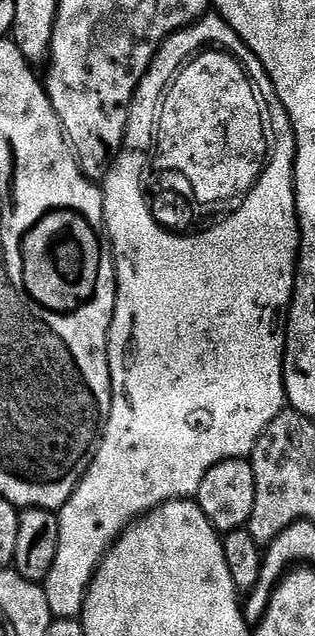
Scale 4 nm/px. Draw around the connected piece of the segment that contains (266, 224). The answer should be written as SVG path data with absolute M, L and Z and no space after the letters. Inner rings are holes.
M206 16L200 22L194 22L192 26L178 30L168 40L162 42L161 49L153 57L153 63L143 76L133 97L133 103L129 106L129 127L125 130L125 142L128 146L141 146L140 143L145 142L145 138L141 138L141 130L145 130L145 118L153 118L153 126L151 126L149 148L143 152L143 166L141 166L141 154L137 154L137 150L121 150L113 159L113 165L109 167L109 172L103 179L105 229L117 268L117 303L109 325L109 371L113 385L113 403L108 420L105 422L105 433L101 435L101 442L97 446L97 455L81 477L81 483L75 488L75 492L65 501L65 505L57 514L59 550L55 556L55 564L51 564L51 572L43 583L47 604L51 604L54 619L77 618L80 615L81 606L85 603L85 591L89 588L93 573L97 571L97 565L117 541L118 536L129 527L130 522L140 518L142 514L148 514L165 502L174 502L177 498L192 499L199 484L203 484L203 476L207 476L207 472L215 464L225 462L228 458L248 459L267 424L271 424L271 420L275 420L275 416L279 416L287 406L285 327L289 321L289 306L293 303L293 285L297 282L299 257L297 197L293 191L293 161L297 155L297 145L291 120L286 118L283 104L259 60L241 43L241 37L219 16ZM239 156L261 158L259 172L265 174L261 185L257 186L252 198L249 198L245 204L245 210L241 210L241 214L237 214L233 222L225 222L221 230L213 230L213 234L205 234L205 238L189 238L189 242L181 242L181 238L165 238L165 234L161 234L161 230L157 228L159 228L159 220L163 222L161 226L163 230L167 230L167 226L171 224L171 214L175 216L173 208L177 208L171 206L175 200L173 196L177 196L179 200L187 200L185 196L189 196L189 204L191 204L191 196L195 190L207 190L209 172L229 170L229 160L233 162Z

